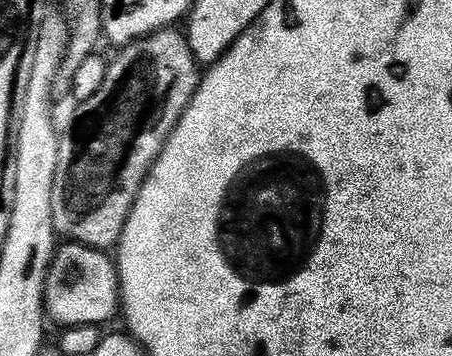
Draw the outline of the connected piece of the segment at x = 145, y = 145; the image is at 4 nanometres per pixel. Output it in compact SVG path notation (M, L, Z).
M180 29L152 30L149 34L136 38L134 42L125 43L116 53L114 58L108 59L107 76L103 76L99 92L76 103L77 111L74 112L69 127L60 131L55 180L51 188L51 220L54 231L62 239L82 242L84 246L104 251L116 247L120 240L121 229L133 207L135 196L169 139L179 116L187 108L199 81L199 63L193 57L189 42Z

